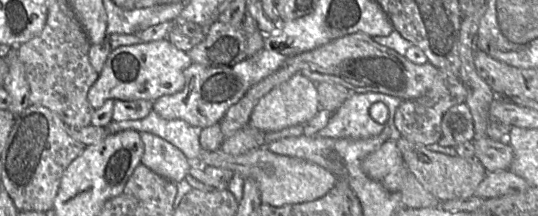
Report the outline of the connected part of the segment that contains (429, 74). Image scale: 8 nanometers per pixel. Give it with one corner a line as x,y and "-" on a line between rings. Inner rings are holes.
363,32
347,34
334,39
313,50
288,58
282,65
292,65
297,73
302,74
314,83
329,82
346,87
351,93
377,92
410,100
423,96
432,86
438,69
429,62
417,65
394,50
376,43
373,38

